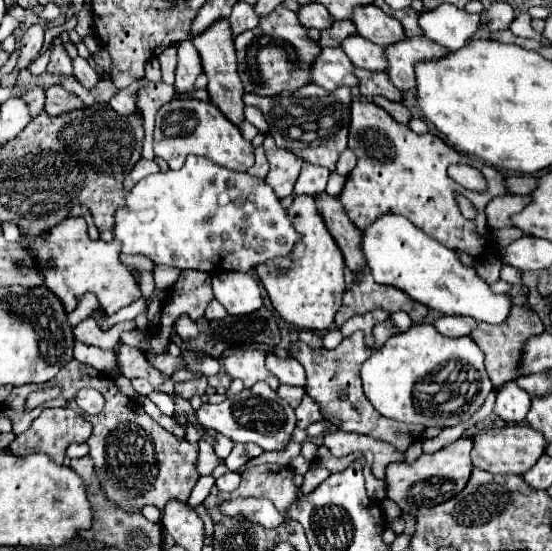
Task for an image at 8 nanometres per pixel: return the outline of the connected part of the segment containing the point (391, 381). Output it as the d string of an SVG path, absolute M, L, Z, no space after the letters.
M414 324L408 332L392 336L380 350L374 350L374 354L362 366L364 394L372 402L372 406L390 420L422 424L422 426L438 426L438 420L442 420L442 416L430 416L430 414L424 414L422 410L416 410L412 390L414 390L416 382L422 382L424 376L428 376L434 368L438 368L440 364L450 362L450 360L464 360L480 372L478 374L478 392L474 392L474 398L480 400L480 404L476 404L476 406L480 408L484 404L484 398L492 392L492 388L482 388L482 382L480 382L480 378L488 378L487 372L484 370L482 350L476 346L476 342L472 338L462 336L458 340L450 340L448 336L442 336L430 324Z

